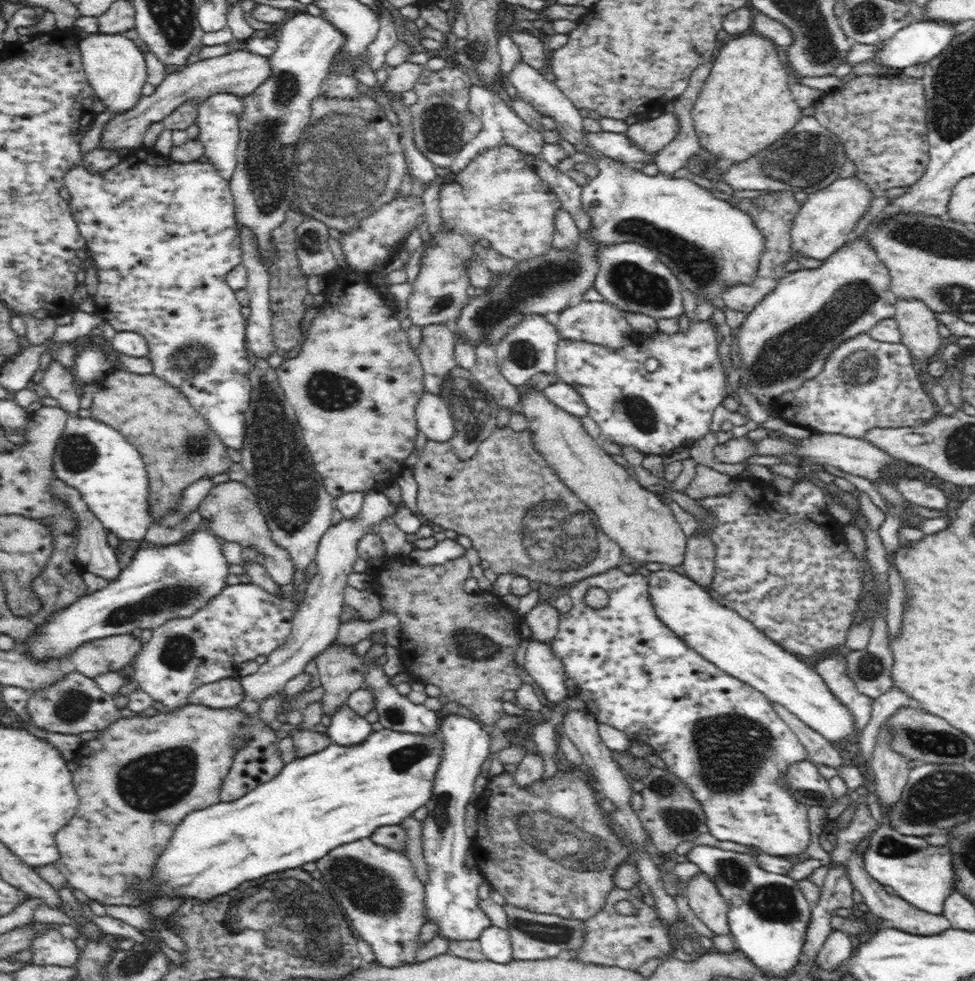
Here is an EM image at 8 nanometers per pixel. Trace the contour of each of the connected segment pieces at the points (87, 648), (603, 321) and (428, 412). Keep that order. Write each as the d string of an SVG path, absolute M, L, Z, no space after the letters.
M131 634L116 635L76 648L69 660L78 673L94 679L96 676L112 675L133 663L142 646L141 638L134 638Z
M582 301L576 306L565 308L559 312L556 329L562 340L584 341L611 350L624 348L626 344L630 344L630 336L632 336L632 328L626 321L624 312L606 301Z
M425 392L416 405L415 417L417 428L429 440L446 442L454 436L455 421L440 395Z

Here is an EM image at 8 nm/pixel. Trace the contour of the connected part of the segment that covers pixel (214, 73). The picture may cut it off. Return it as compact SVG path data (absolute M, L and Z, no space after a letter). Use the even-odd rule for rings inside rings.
M240 48L231 53L204 59L183 68L183 70L166 74L165 79L156 86L152 94L144 93L138 104L126 113L118 114L104 126L100 148L118 151L127 148L131 151L142 146L142 140L149 126L167 119L176 108L186 101L202 104L208 97L218 93L236 94L240 97L254 92L268 76L272 74L270 59L254 54L248 49Z

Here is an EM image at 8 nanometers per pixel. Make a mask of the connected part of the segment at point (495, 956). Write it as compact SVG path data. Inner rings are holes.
M493 924L481 932L478 940L486 959L500 964L513 961L512 943L507 928Z

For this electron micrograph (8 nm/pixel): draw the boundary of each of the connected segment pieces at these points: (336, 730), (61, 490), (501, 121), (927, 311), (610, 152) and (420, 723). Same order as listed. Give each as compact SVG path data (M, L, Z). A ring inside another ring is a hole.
M347 702L331 714L331 722L328 726L328 736L334 744L341 746L360 744L373 732L373 727L367 719L352 711Z
M54 476L52 480L52 486L50 486L50 492L54 497L62 500L66 503L74 513L79 522L79 528L77 529L78 542L75 546L76 549L76 560L84 566L85 570L96 574L96 576L102 576L108 581L113 581L118 578L120 572L120 559L122 558L116 553L118 548L112 549L107 543L106 533L107 529L103 527L103 524L96 518L91 510L88 510L87 504L80 496L79 490L76 490L73 486L68 486L65 482L62 482L57 476Z
M475 82L469 90L469 112L482 121L484 128L478 132L476 137L469 138L466 146L458 152L458 157L449 166L452 173L462 172L464 167L470 164L474 158L478 158L484 150L492 150L492 148L498 148L498 146L512 146L520 150L525 156L542 155L545 140L540 132L525 123L522 118L519 118L516 112L510 108L508 100L504 96L494 95L490 89L486 89L482 84Z
M897 299L894 307L901 343L914 358L934 360L936 351L945 344L938 333L935 312L918 299Z
M585 132L585 140L597 152L616 161L632 164L633 162L650 162L655 159L652 154L647 154L644 150L637 148L624 133Z
M377 660L366 662L364 674L364 688L369 688L373 692L374 709L378 713L378 723L382 727L396 732L408 732L421 736L439 736L441 722L436 711L428 709L424 704L414 704L406 695L399 694L396 686L392 685L391 678L386 676L383 666L380 666Z

